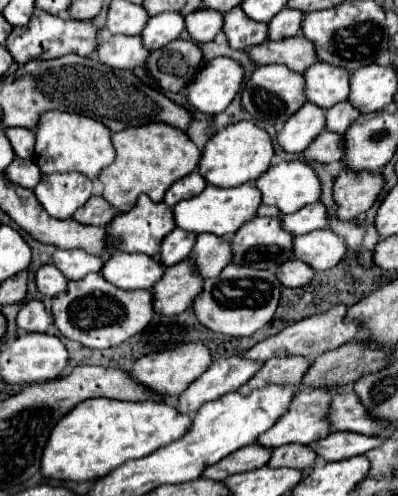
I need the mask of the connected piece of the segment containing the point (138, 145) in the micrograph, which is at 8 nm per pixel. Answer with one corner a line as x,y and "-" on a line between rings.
147,123
141,127
129,127
113,133
113,147
117,151
115,161
99,173
103,183
103,197
117,209
127,211
135,205
141,193
147,193
153,201
161,201
165,191
185,175
197,169
201,151
187,139
187,135
167,123

